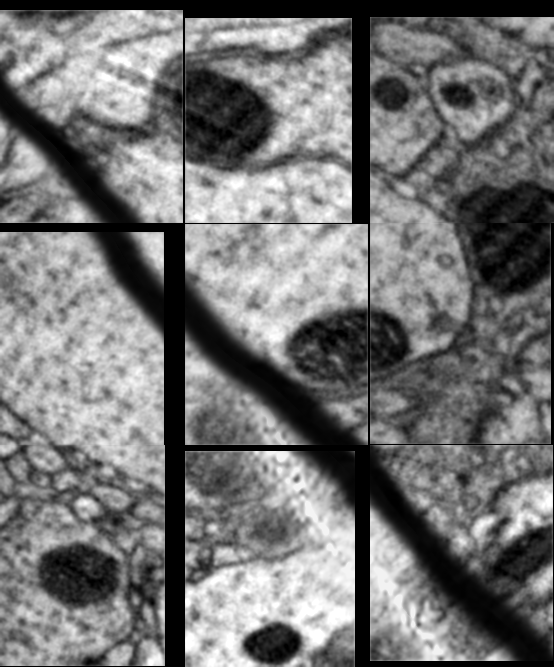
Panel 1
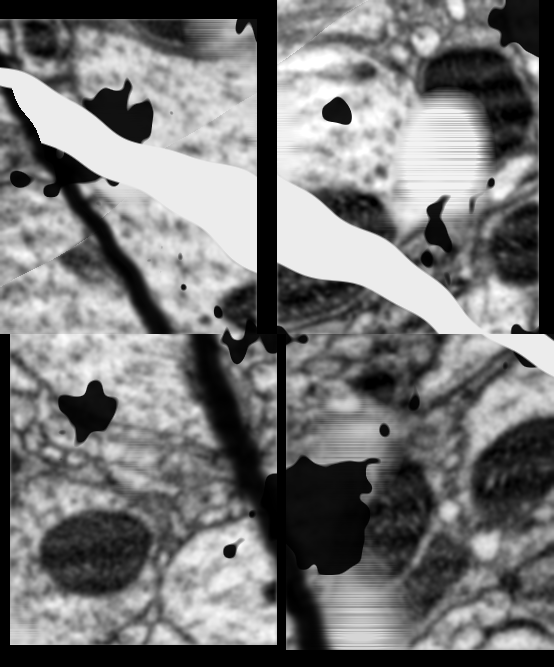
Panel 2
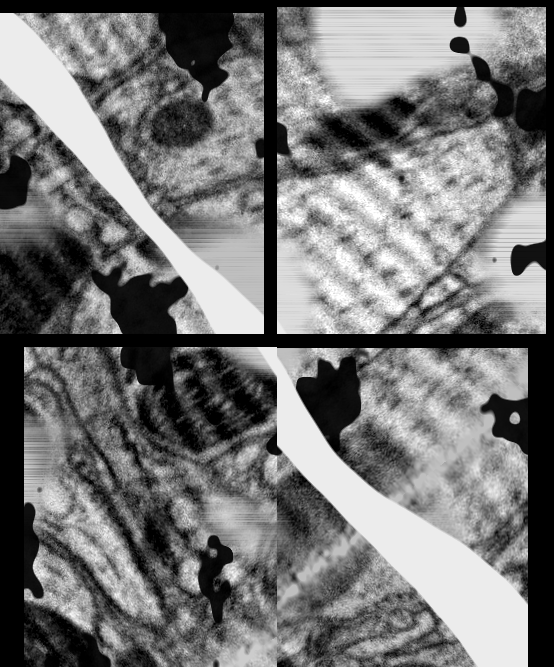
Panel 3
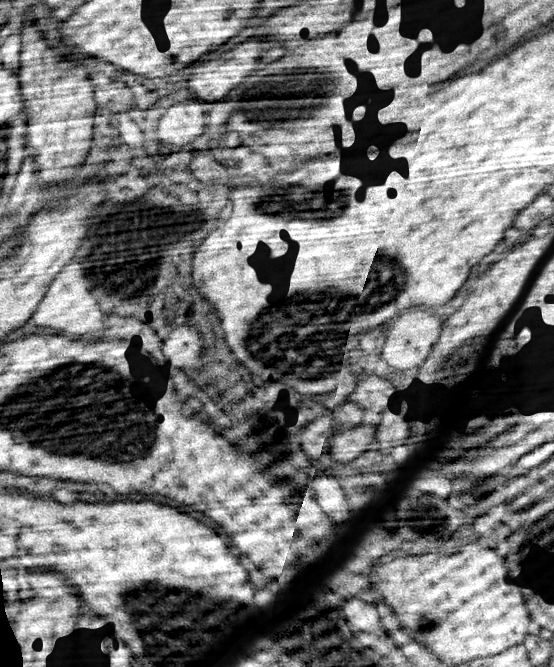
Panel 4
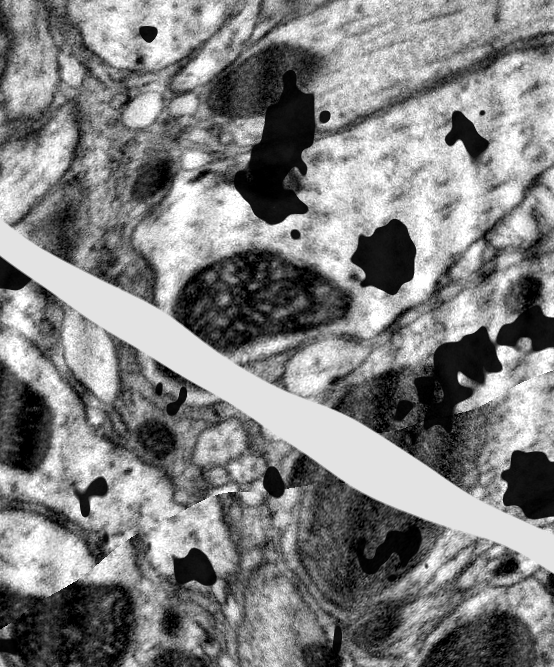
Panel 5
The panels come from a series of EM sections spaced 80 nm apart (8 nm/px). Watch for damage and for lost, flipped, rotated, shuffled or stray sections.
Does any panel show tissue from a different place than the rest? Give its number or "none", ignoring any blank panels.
none

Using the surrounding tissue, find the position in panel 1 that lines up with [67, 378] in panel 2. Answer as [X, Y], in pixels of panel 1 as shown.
[40, 421]

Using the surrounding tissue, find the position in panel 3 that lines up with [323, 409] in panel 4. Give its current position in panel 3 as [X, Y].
[208, 477]

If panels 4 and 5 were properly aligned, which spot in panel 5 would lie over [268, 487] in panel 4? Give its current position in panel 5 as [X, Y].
[134, 498]

